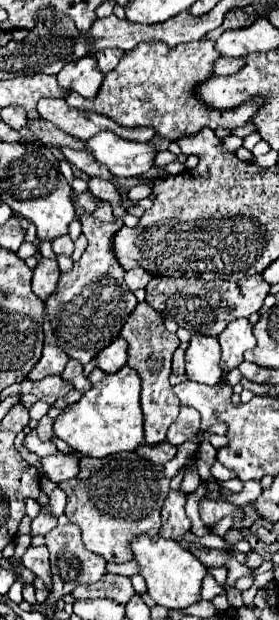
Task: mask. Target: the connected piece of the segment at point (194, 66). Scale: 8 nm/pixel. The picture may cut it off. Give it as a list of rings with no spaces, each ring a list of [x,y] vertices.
[[[196,40],[178,44],[176,48],[168,48],[162,42],[148,42],[138,44],[134,50],[126,52],[120,64],[108,72],[102,80],[100,92],[96,98],[82,98],[74,92],[66,98],[72,108],[78,110],[94,110],[104,114],[126,128],[136,126],[150,126],[160,136],[168,140],[178,140],[186,134],[194,134],[200,128],[236,128],[244,126],[262,100],[250,100],[250,104],[240,104],[238,108],[230,108],[228,112],[218,112],[216,108],[206,108],[198,96],[194,96],[194,86],[202,84],[214,74],[214,62],[220,54],[214,48],[214,40]]]

